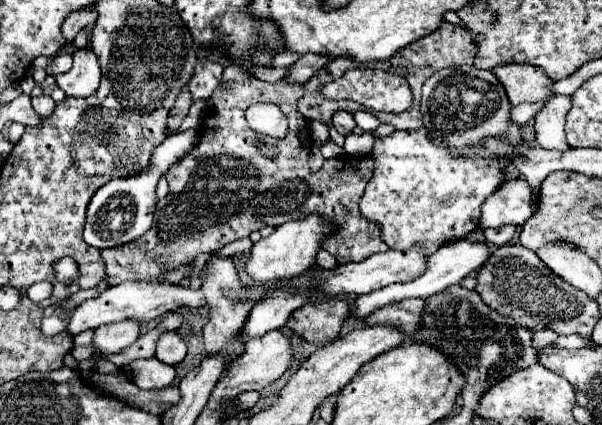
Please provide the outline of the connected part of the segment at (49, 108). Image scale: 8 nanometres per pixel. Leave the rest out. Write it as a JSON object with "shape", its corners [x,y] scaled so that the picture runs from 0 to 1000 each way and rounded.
{"shape":[[[63,226],[63,231],[53,231],[53,249],[56,249],[56,259],[70,273],[70,278],[80,278],[86,264],[90,264],[90,235],[83,231],[83,226]]]}

